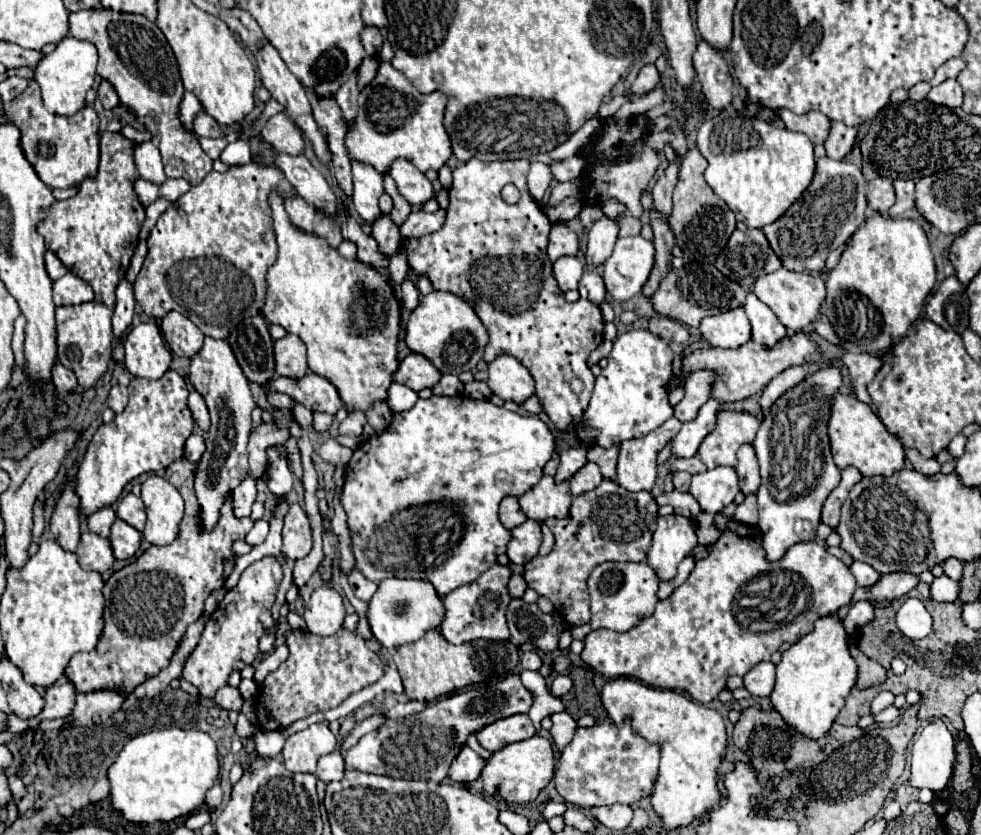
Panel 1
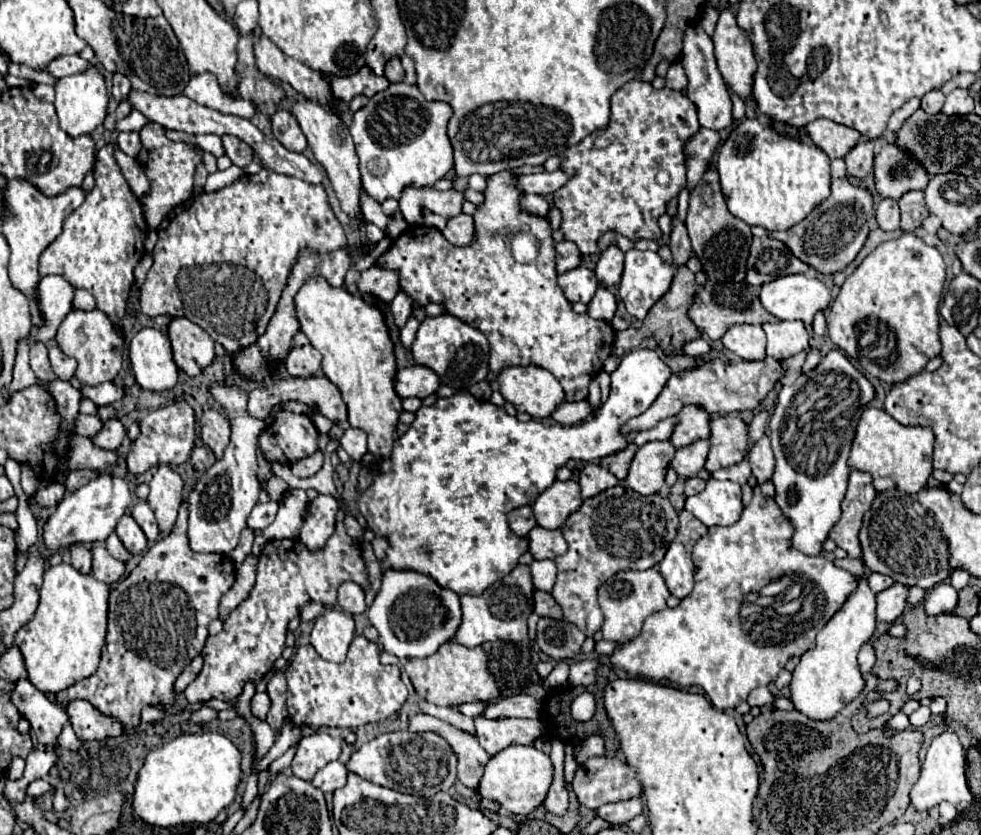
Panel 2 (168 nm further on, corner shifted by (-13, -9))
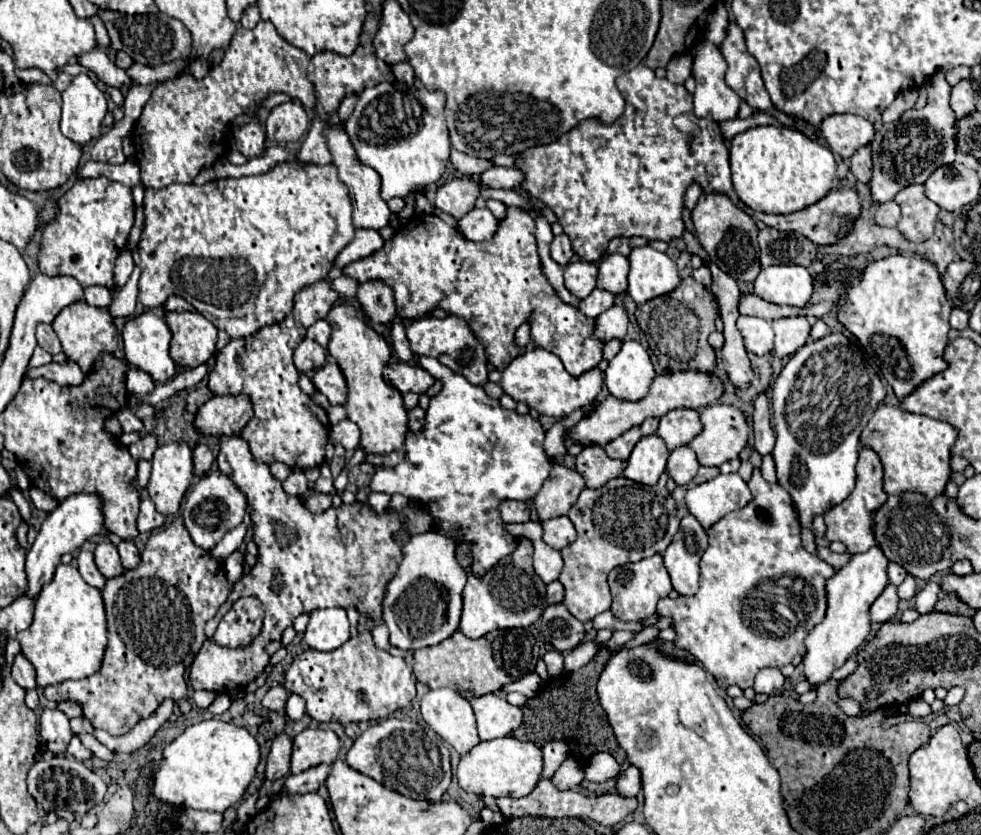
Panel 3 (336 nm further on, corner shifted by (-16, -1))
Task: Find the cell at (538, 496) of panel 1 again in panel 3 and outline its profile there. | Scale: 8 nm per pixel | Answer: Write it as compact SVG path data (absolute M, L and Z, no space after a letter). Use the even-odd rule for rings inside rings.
M554 464L540 492L534 496L534 506L540 520L550 520L568 514L568 508L584 490L584 478L566 466Z

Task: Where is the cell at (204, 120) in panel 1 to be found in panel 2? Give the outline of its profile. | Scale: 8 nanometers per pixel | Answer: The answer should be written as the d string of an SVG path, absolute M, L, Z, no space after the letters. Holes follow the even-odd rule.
M223 136L223 146L231 162L239 168L245 168L249 162L253 162L253 148L245 142L241 142L235 136Z

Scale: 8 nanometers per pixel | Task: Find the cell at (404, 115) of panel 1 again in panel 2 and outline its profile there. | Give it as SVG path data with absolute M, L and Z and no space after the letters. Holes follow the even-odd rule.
M405 82L391 84L387 90L377 94L377 98L369 98L369 102L353 114L353 122L349 132L355 142L357 156L361 160L361 174L363 174L363 188L365 192L377 200L379 204L387 198L399 200L401 192L407 186L423 188L435 184L453 168L453 148L447 138L447 122L453 110L447 102L429 102L417 90L417 86L409 86Z

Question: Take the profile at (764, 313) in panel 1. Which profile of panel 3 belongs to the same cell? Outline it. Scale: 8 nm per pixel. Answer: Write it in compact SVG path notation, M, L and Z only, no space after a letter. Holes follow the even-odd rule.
M806 316L796 318L778 318L774 320L774 354L778 358L794 354L798 348L802 348L810 336L810 324Z

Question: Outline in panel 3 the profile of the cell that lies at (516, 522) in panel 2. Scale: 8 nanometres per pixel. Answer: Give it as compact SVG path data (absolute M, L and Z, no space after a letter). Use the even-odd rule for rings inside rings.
M506 500L500 504L500 514L506 524L522 524L530 520L530 508L526 502Z

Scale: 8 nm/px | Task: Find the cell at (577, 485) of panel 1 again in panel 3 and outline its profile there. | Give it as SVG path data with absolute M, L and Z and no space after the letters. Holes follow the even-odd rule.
M586 446L578 456L576 456L576 470L584 476L588 488L600 488L608 480L618 478L624 470L624 462L612 460L604 454L602 446Z

